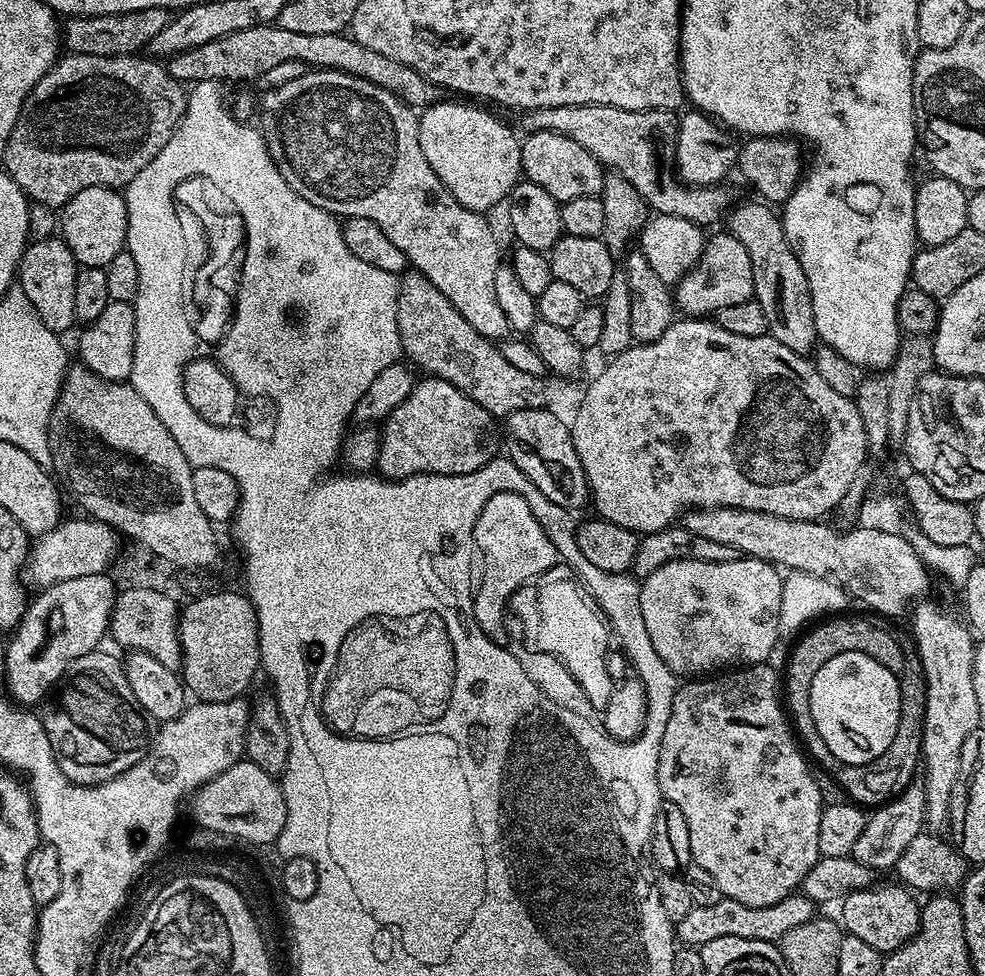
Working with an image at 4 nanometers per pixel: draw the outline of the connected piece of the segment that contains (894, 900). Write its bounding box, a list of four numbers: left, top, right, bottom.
[839,883,921,954]

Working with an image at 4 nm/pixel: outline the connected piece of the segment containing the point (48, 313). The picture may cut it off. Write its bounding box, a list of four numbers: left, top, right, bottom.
[18,238,77,334]

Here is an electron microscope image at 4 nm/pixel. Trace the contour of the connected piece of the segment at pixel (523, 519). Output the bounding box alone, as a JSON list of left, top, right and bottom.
[470,492,558,644]

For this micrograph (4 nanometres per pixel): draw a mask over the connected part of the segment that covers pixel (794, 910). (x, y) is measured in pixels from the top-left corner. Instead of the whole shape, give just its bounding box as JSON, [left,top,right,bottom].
[675,894,817,946]

